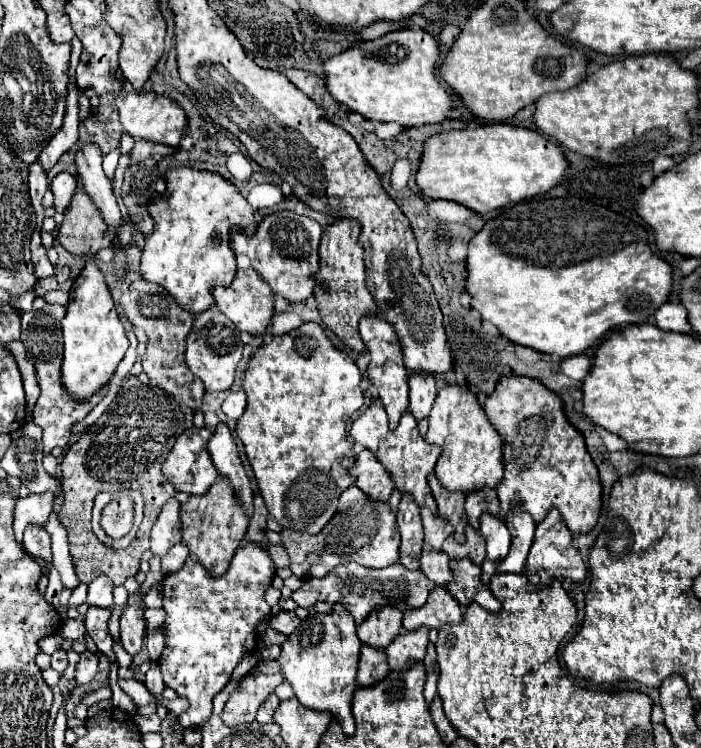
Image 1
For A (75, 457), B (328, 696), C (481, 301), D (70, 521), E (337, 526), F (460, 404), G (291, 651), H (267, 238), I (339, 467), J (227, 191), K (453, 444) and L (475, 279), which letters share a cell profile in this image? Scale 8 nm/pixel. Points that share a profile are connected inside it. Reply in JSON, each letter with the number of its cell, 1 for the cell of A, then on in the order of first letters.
{"A":1,"B":2,"C":3,"D":1,"E":4,"F":5,"G":2,"H":6,"I":7,"J":8,"K":5,"L":3}

